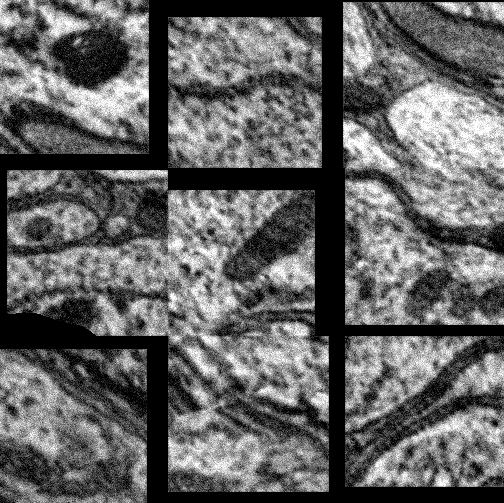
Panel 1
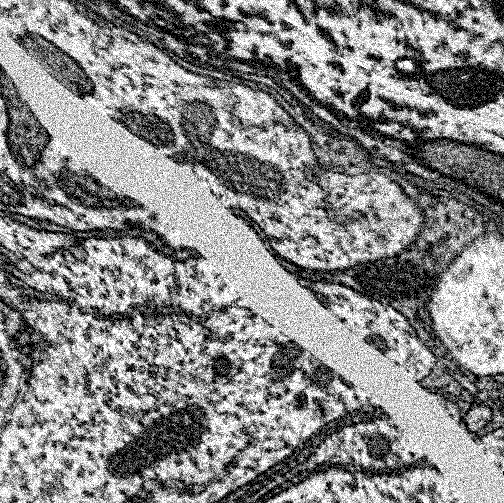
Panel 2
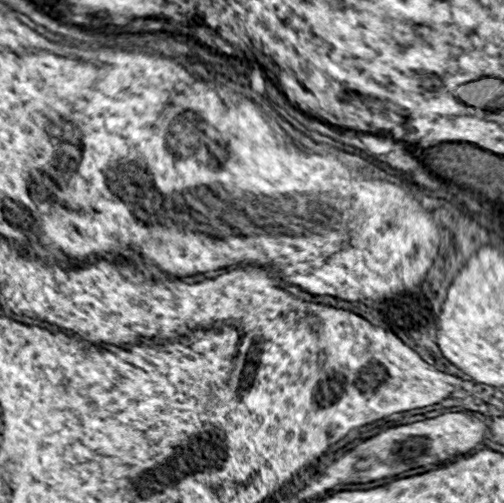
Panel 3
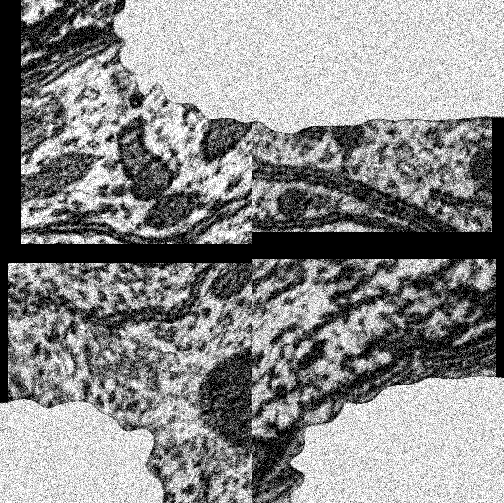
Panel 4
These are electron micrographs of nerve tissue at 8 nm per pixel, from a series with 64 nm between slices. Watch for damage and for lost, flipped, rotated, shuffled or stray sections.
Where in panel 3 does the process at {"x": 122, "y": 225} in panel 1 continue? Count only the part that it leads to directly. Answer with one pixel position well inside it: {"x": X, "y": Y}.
{"x": 503, "y": 430}

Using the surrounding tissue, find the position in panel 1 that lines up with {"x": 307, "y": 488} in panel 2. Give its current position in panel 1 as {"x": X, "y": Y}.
{"x": 443, "y": 427}

